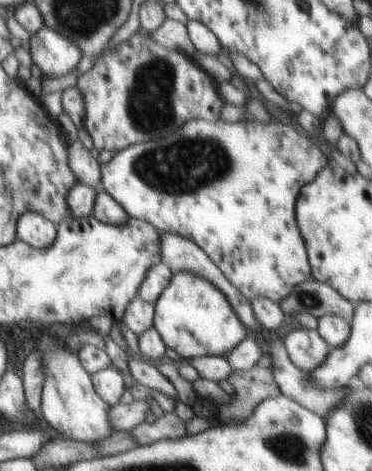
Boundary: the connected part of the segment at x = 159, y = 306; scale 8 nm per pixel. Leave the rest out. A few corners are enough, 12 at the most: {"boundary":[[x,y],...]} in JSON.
{"boundary":[[176,272],[154,326],[185,362],[225,357],[248,335],[224,292]]}

